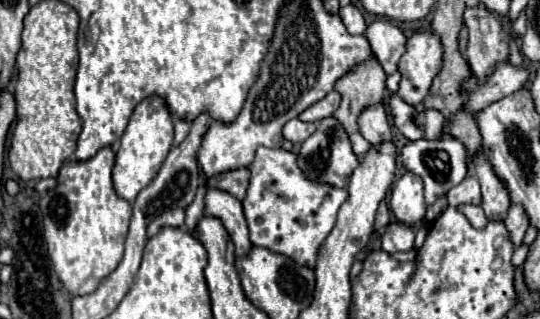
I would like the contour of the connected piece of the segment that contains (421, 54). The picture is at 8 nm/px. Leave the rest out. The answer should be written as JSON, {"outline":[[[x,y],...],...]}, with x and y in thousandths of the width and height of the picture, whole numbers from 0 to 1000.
{"outline":[[[800,91],[770,97],[752,122],[752,166],[741,179],[737,223],[744,235],[737,298],[759,323],[774,329],[785,317],[800,273],[800,248],[819,216],[822,141],[815,110]]]}

